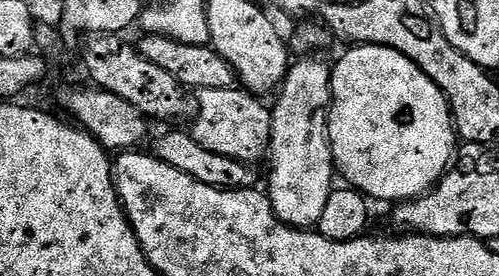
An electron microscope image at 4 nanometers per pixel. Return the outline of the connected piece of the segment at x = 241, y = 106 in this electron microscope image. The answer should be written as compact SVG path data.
M236 86L227 89L207 89L201 91L195 99L195 118L192 120L191 133L203 149L211 149L211 153L223 153L223 157L235 157L237 161L260 164L268 156L269 142L271 141L271 121L273 120L272 110L264 107L258 96Z

